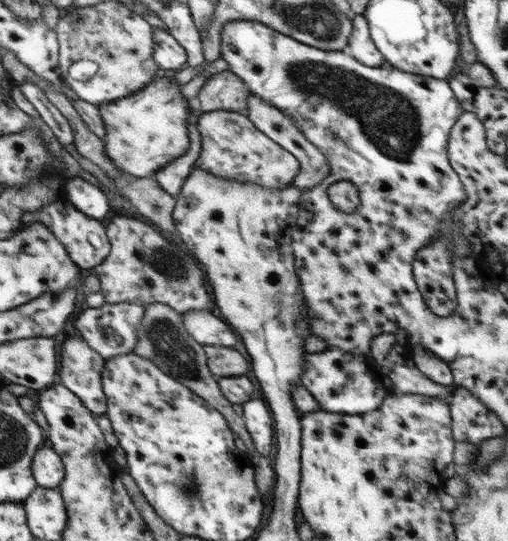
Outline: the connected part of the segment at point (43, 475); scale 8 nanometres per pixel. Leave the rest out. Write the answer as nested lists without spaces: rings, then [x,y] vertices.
[[[49,443],[34,457],[34,474],[41,486],[59,489],[67,477],[67,465],[63,455]]]

